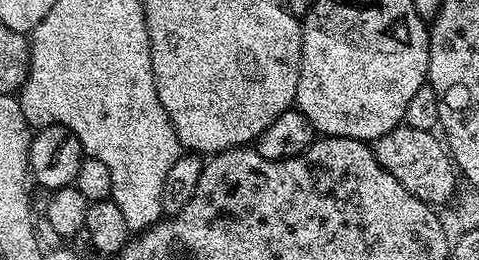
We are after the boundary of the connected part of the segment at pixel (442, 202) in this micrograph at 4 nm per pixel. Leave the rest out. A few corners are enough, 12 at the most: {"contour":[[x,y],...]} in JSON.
{"contour":[[402,123],[377,139],[382,168],[427,205],[456,197],[458,170],[435,132]]}

